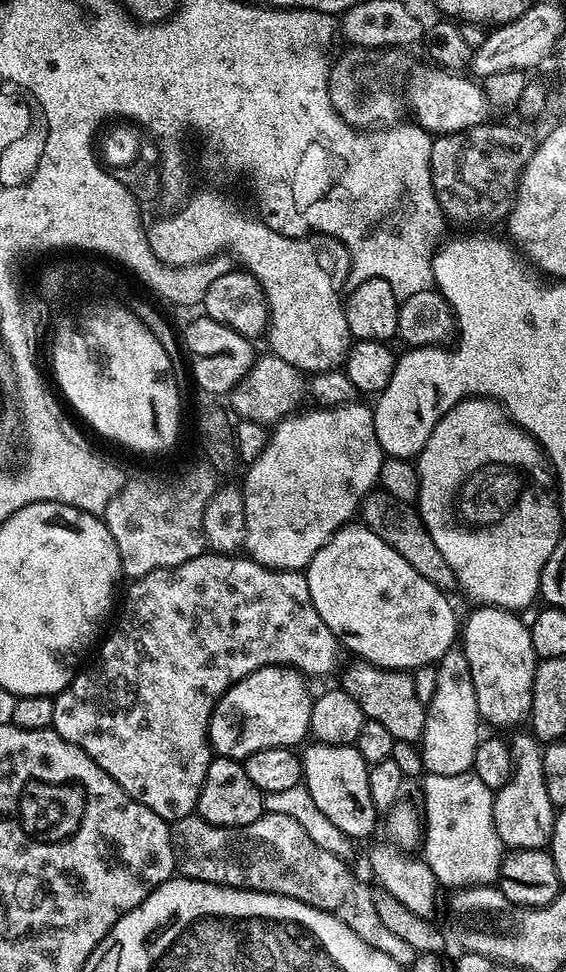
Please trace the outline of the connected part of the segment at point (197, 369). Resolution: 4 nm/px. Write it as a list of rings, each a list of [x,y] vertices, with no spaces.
[[[197,316],[197,320],[185,326],[184,332],[182,328],[182,348],[190,365],[191,379],[196,379],[197,386],[204,392],[231,393],[239,380],[252,371],[253,341],[230,330],[230,326],[222,322],[214,322],[209,316]]]

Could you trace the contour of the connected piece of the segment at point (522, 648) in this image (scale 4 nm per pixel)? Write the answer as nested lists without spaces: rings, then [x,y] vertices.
[[[491,606],[477,607],[477,612],[472,612],[468,616],[468,621],[463,621],[462,624],[462,649],[465,654],[466,661],[469,663],[470,678],[472,679],[474,686],[474,695],[477,699],[477,710],[479,712],[479,718],[481,721],[487,722],[489,720],[492,724],[516,724],[519,720],[527,721],[532,711],[532,691],[534,690],[534,674],[536,673],[536,665],[538,663],[538,657],[534,646],[530,642],[530,634],[528,633],[529,625],[524,624],[519,620],[515,611],[506,608],[493,608]]]

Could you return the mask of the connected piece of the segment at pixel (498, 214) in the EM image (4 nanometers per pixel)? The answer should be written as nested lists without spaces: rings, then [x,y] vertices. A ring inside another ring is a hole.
[[[479,124],[461,132],[445,132],[437,135],[430,150],[430,174],[436,197],[445,217],[449,221],[457,220],[460,224],[481,225],[480,222],[492,224],[495,220],[507,221],[508,213],[516,202],[516,191],[520,187],[520,176],[530,162],[534,151],[531,140],[520,128],[511,128],[508,124]]]

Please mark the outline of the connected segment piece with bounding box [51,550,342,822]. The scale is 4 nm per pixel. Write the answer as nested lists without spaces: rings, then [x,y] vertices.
[[[211,550],[205,551],[203,556],[190,558],[190,562],[182,562],[182,566],[173,568],[159,568],[150,574],[133,579],[128,588],[128,597],[124,600],[124,609],[120,612],[120,621],[116,624],[116,629],[104,640],[104,645],[100,648],[100,653],[96,656],[96,661],[88,669],[77,671],[72,677],[72,681],[54,697],[54,718],[51,728],[62,737],[67,744],[78,746],[130,798],[142,802],[158,818],[169,822],[175,822],[193,815],[196,812],[196,803],[202,790],[202,782],[206,778],[206,770],[209,762],[214,758],[212,745],[208,743],[208,723],[212,717],[212,711],[216,701],[223,696],[224,691],[237,684],[246,674],[254,670],[264,668],[267,664],[278,664],[285,668],[295,668],[297,672],[305,677],[328,676],[340,664],[340,652],[342,645],[337,640],[336,635],[322,622],[322,614],[314,610],[314,602],[310,598],[310,586],[307,575],[300,570],[281,570],[278,568],[265,568],[263,564],[256,563],[251,558],[243,558],[236,554],[221,554]]]

